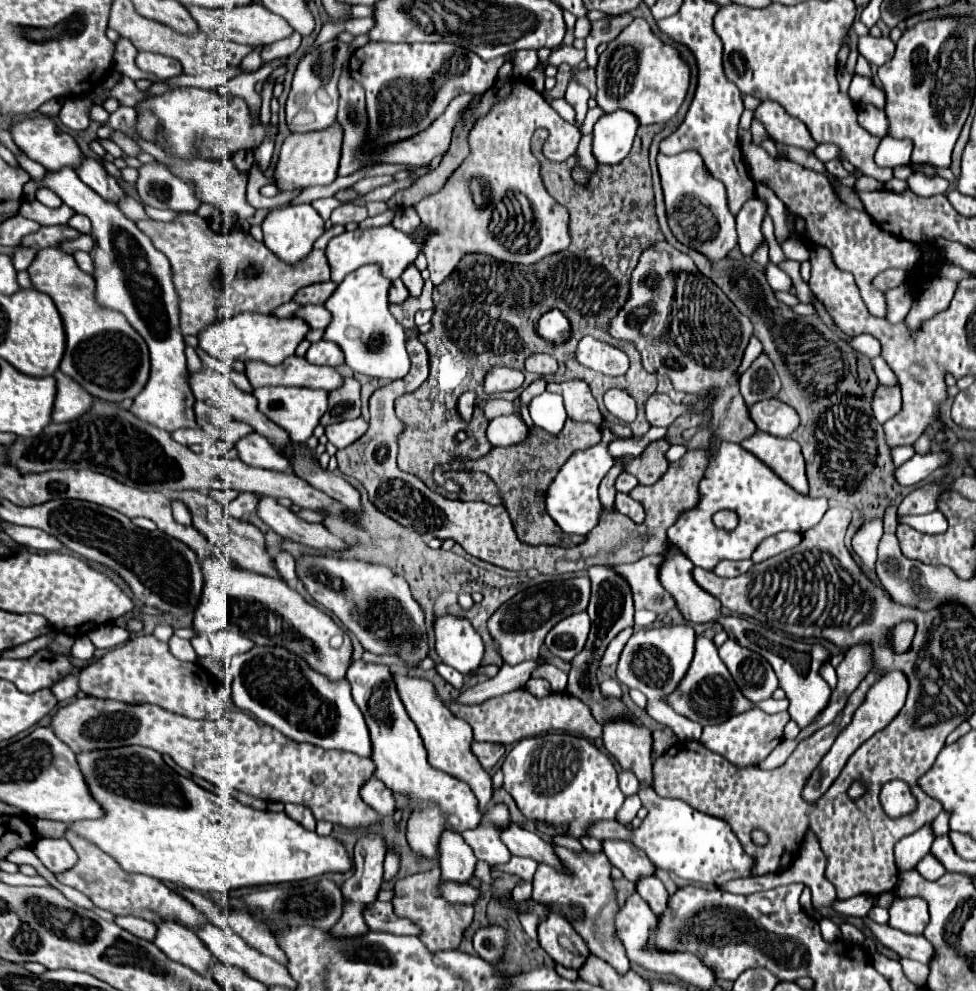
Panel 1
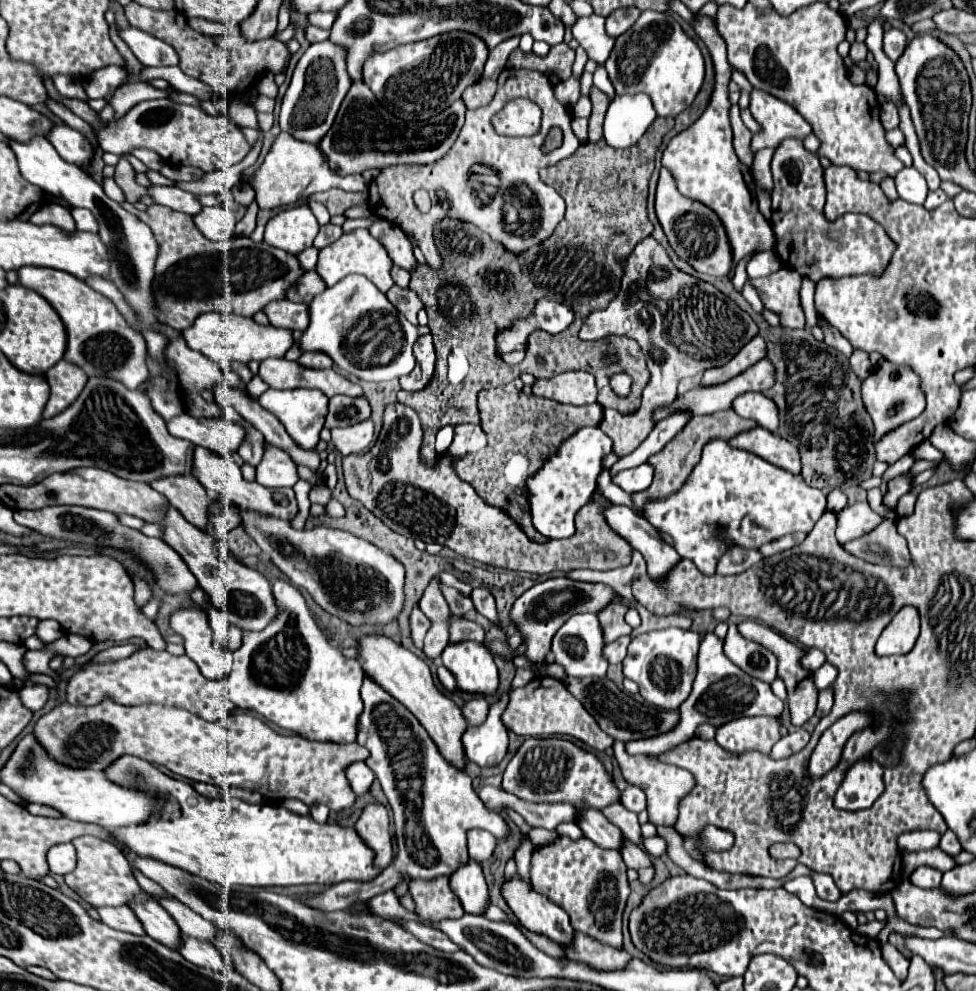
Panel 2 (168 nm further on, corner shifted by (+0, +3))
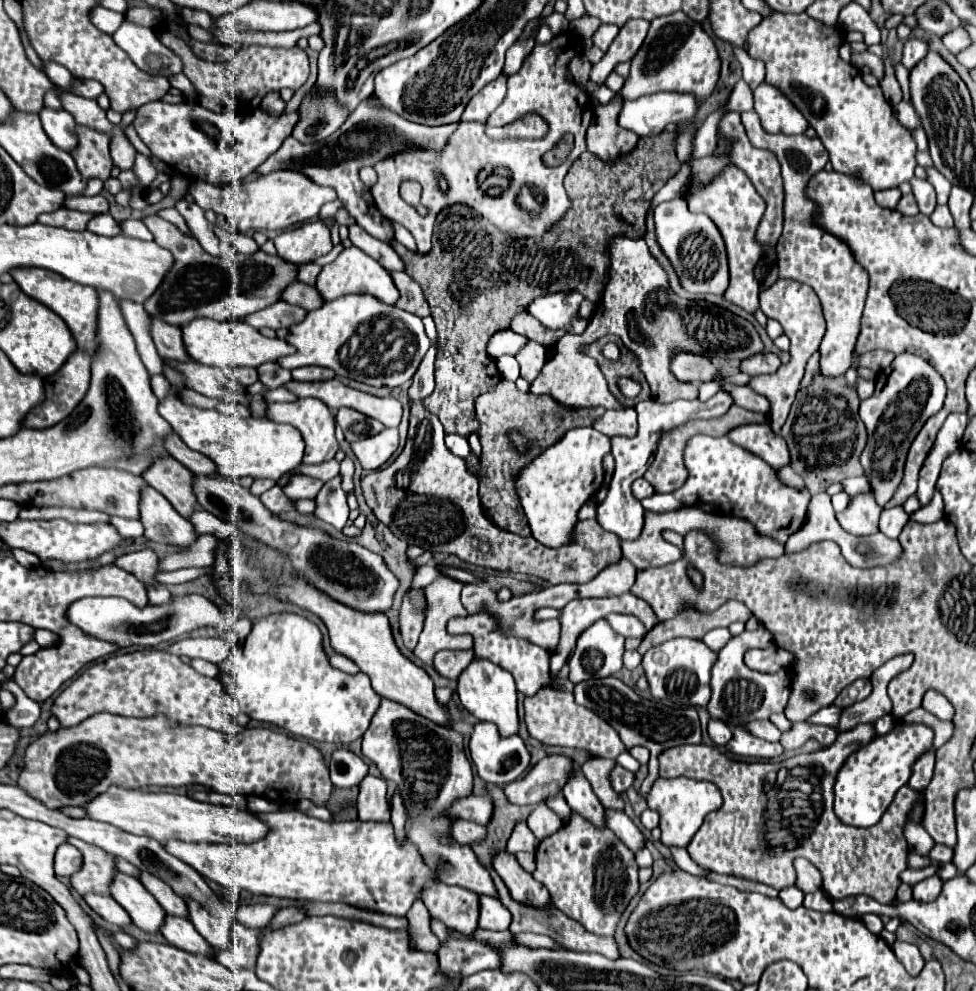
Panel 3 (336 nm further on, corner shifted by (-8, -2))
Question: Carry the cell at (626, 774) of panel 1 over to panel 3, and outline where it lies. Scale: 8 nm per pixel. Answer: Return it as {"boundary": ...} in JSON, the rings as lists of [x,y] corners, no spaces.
{"boundary":[[[646,808],[642,814],[640,814],[640,822],[648,828],[648,830],[652,830],[654,826],[658,826],[658,822],[660,822],[660,818],[658,818],[658,812],[656,810],[650,810],[650,808]]]}

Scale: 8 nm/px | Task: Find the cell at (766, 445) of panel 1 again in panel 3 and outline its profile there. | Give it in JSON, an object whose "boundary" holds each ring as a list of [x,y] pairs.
{"boundary":[[[768,424],[740,426],[738,430],[732,430],[728,434],[728,438],[734,444],[742,446],[744,450],[760,456],[772,468],[790,466],[790,452],[788,452],[786,440],[782,440],[778,434],[774,434]]]}

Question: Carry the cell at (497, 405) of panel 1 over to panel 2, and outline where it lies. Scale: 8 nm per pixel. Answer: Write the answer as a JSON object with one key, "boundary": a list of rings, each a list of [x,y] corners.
{"boundary":[[[514,383],[492,387],[478,393],[478,411],[480,411],[480,427],[488,437],[488,445],[482,451],[466,455],[458,465],[456,473],[460,479],[470,483],[476,493],[492,507],[502,509],[506,515],[520,525],[520,529],[536,543],[546,543],[530,517],[528,497],[526,497],[526,479],[536,473],[546,457],[558,449],[560,441],[576,433],[576,429],[586,425],[600,425],[604,409],[598,403],[590,403],[586,407],[560,405],[558,401],[550,401],[536,395],[526,395],[514,387]]]}

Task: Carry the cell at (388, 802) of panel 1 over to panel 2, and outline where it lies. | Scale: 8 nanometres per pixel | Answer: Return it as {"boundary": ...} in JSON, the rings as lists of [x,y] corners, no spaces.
{"boundary":[[[356,761],[346,767],[346,779],[356,795],[364,795],[364,793],[368,793],[370,785],[374,781],[374,773],[370,771],[370,767],[364,761]]]}

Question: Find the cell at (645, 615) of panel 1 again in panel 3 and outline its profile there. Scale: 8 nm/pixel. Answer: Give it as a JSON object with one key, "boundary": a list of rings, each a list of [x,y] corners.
{"boundary":[[[608,614],[606,620],[610,622],[610,626],[612,626],[618,634],[622,634],[622,636],[626,636],[626,638],[628,638],[628,636],[642,638],[642,636],[646,634],[644,624],[642,624],[638,618],[634,618],[634,616],[628,616],[628,614]]]}

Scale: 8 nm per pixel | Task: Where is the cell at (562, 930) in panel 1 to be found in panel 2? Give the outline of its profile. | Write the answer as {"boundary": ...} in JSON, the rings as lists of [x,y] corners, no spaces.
{"boundary":[[[518,875],[502,883],[502,897],[518,921],[530,931],[542,933],[558,945],[568,945],[574,937],[568,913],[554,901],[538,895],[528,881],[520,881]]]}

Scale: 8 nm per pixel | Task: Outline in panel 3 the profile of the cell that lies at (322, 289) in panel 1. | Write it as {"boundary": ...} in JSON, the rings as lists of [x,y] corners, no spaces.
{"boundary":[[[292,282],[284,290],[282,300],[290,302],[290,304],[296,304],[296,306],[302,306],[304,310],[316,310],[324,304],[324,298],[320,296],[318,288],[310,286],[310,284],[304,284],[304,282]]]}

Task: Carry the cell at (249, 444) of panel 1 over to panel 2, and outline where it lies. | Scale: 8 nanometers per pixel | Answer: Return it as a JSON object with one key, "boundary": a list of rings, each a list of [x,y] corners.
{"boundary":[[[278,447],[266,449],[264,459],[256,469],[256,477],[264,487],[294,487],[298,481],[296,463]]]}

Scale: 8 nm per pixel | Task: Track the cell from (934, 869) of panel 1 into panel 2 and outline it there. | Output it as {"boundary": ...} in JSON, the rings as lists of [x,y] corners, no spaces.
{"boundary":[[[918,867],[912,875],[910,875],[910,881],[916,885],[916,887],[922,887],[922,889],[934,889],[940,885],[942,881],[942,873],[938,869],[932,869],[932,867]]]}

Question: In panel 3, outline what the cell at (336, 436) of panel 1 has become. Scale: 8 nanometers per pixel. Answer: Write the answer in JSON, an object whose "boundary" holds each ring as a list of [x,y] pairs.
{"boundary":[[[384,428],[376,436],[368,436],[364,440],[350,444],[352,452],[356,454],[364,470],[378,470],[394,454],[396,446],[398,446],[396,428]]]}

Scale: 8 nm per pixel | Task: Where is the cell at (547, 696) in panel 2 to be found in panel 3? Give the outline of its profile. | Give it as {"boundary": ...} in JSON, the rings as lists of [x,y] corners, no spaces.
{"boundary":[[[544,686],[542,690],[538,690],[538,694],[528,696],[524,700],[524,710],[526,710],[524,720],[526,720],[528,734],[532,738],[540,740],[542,744],[582,748],[598,758],[610,758],[610,760],[614,760],[618,754],[622,754],[626,750],[626,746],[622,744],[622,740],[618,738],[614,728],[608,722],[604,722],[602,718],[598,718],[594,712],[590,712],[588,708],[578,706],[574,702],[572,692]]]}

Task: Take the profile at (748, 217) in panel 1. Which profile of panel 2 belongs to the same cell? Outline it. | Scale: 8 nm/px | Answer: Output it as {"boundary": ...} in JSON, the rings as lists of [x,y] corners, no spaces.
{"boundary":[[[744,257],[740,263],[738,263],[738,267],[736,267],[736,275],[734,275],[734,287],[738,287],[738,291],[742,293],[742,287],[744,287],[744,283],[746,283],[746,263],[748,263],[748,259],[750,257]]]}

